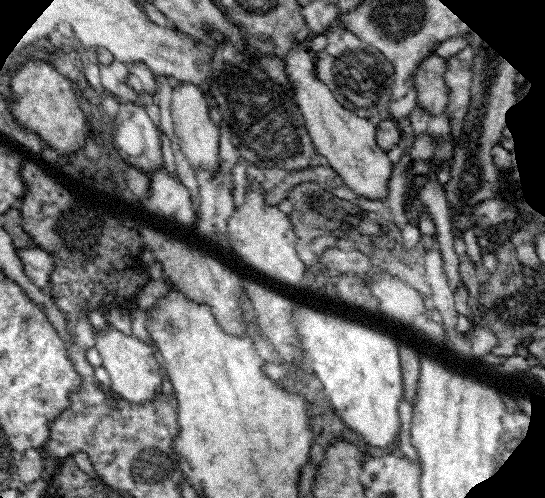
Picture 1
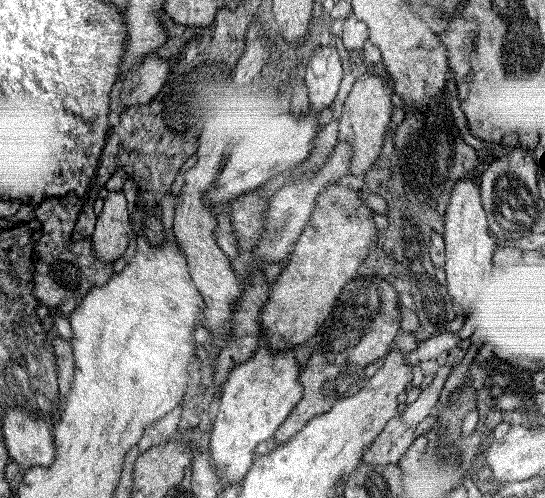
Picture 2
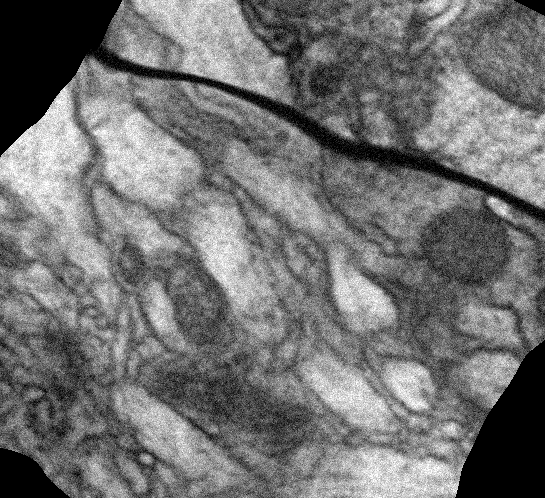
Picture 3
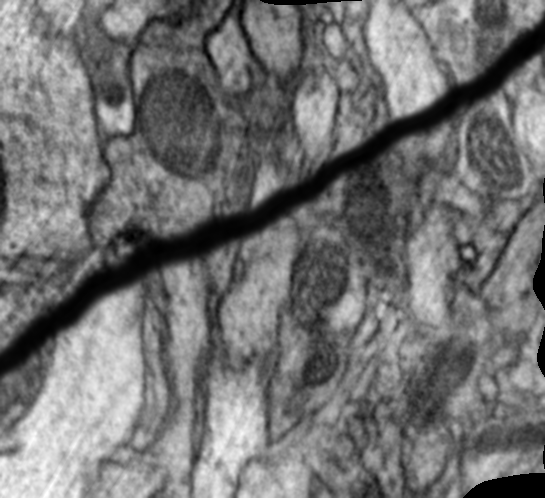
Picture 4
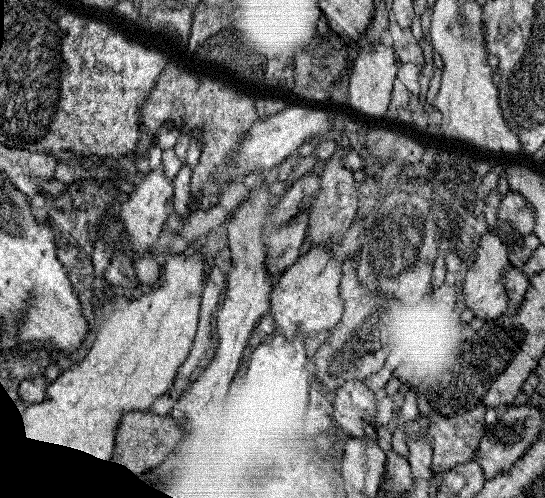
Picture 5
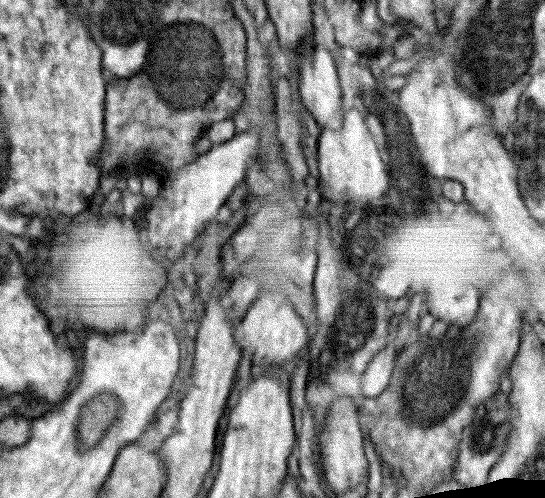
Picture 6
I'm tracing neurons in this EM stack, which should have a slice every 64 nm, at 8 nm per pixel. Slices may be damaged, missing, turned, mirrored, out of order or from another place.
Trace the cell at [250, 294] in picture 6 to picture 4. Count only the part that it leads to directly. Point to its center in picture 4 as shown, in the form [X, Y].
[219, 260]

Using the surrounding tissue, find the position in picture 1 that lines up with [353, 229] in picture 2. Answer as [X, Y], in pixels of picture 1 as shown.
[266, 238]

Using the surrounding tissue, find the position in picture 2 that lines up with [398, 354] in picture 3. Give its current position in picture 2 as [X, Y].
[304, 105]

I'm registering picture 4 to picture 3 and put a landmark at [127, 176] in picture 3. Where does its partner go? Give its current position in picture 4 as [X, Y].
[253, 421]

